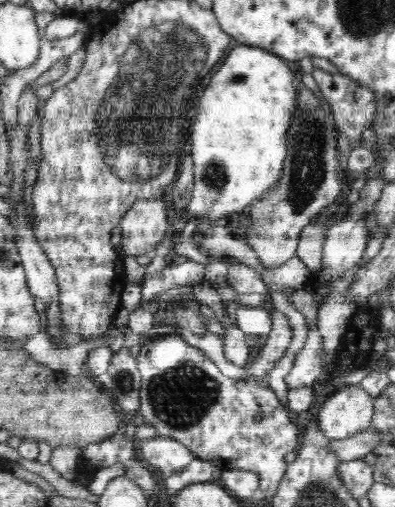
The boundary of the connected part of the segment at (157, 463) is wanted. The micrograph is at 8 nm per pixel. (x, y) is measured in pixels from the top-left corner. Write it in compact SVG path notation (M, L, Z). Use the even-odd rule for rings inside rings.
M156 436L137 443L138 456L141 460L160 472L161 481L174 471L188 466L195 456L184 444L172 437Z

